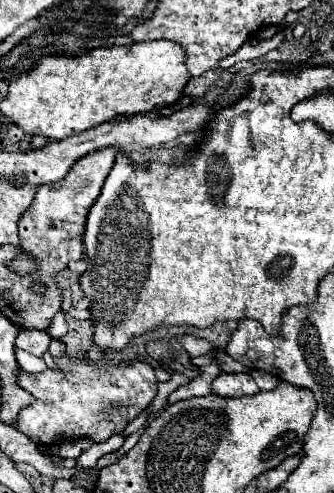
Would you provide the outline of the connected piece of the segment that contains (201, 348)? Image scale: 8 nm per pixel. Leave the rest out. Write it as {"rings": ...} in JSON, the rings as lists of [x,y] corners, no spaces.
{"rings":[[[181,336],[179,342],[181,342],[181,346],[183,346],[191,356],[201,356],[201,354],[205,354],[205,352],[211,350],[211,344],[209,344],[207,340],[197,340],[197,338],[193,338],[193,336]]]}

